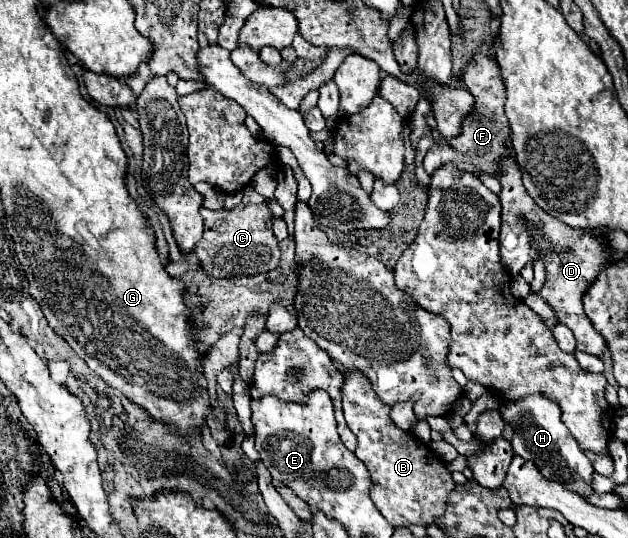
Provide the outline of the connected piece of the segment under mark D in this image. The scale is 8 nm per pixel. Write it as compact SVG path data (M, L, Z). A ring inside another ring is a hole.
M511 155L505 157L501 163L503 173L499 175L499 183L503 187L499 199L503 205L501 211L501 235L499 235L499 253L501 263L511 275L517 275L527 261L541 259L545 263L547 281L541 289L541 297L551 305L555 315L561 323L565 323L575 339L577 349L595 357L601 357L605 349L605 339L593 329L591 321L587 321L583 307L581 307L581 293L593 283L593 277L597 277L597 271L605 267L609 257L609 247L601 239L601 231L583 231L583 229L569 229L563 221L549 217L543 209L535 205L535 201L525 193L525 187L521 183L521 171L511 159Z

